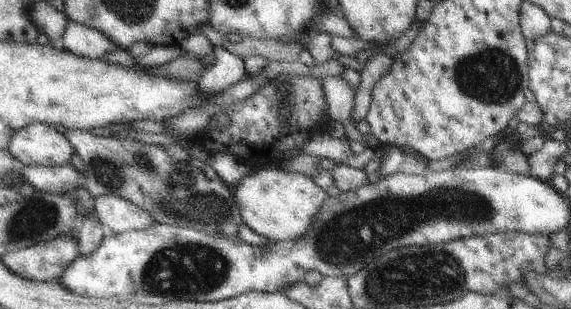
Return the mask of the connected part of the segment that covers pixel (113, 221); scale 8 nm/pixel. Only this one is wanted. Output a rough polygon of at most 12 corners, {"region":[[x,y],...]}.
{"region":[[118,196],[94,198],[108,232],[145,230],[150,212]]}

